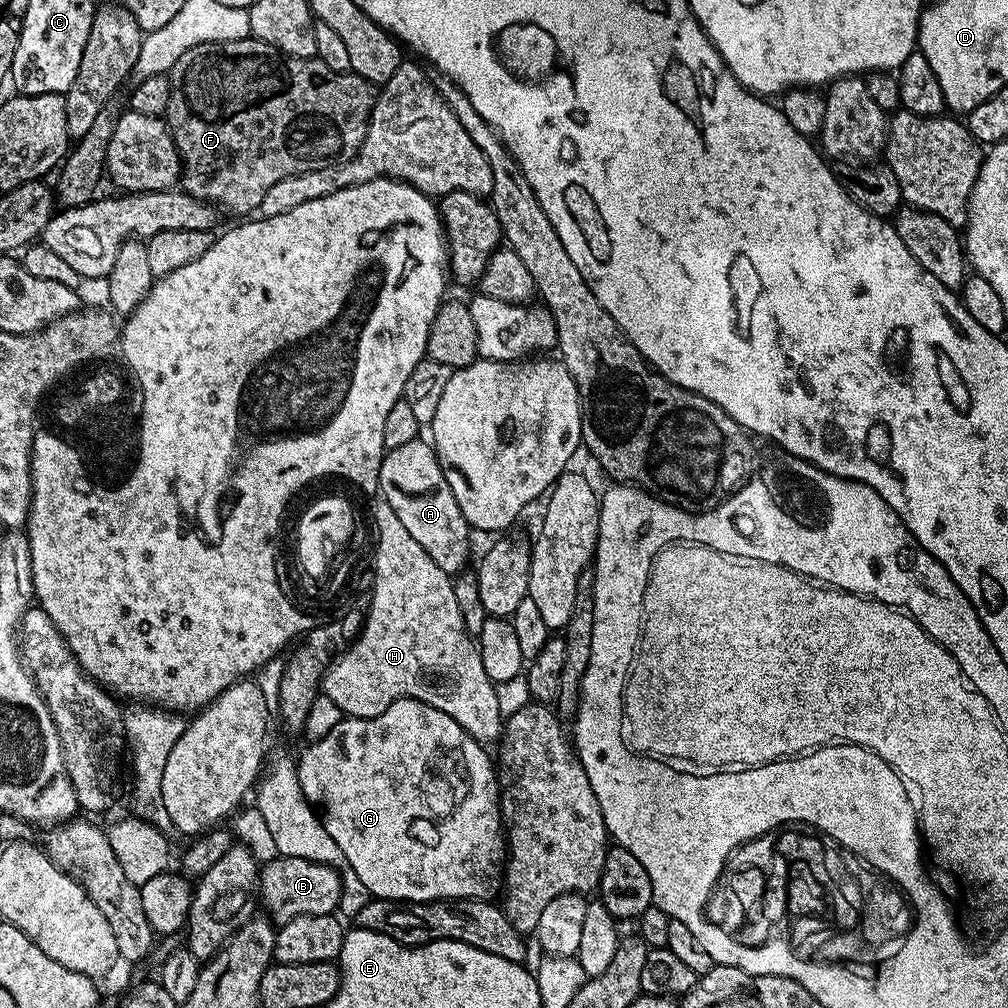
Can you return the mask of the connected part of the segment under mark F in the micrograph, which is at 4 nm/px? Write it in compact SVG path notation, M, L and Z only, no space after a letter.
M255 38L194 46L190 50L186 50L186 54L182 54L182 58L178 58L178 62L172 67L170 79L172 93L170 94L170 106L166 113L166 123L168 129L172 131L176 149L180 151L183 167L187 171L188 168L192 171L189 176L187 173L183 177L183 191L190 193L191 196L198 197L200 200L209 201L221 209L224 207L228 212L255 213L259 209L266 190L270 190L270 186L274 186L274 182L282 182L282 178L290 178L303 172L327 168L329 164L343 164L345 160L354 158L356 151L360 149L366 138L366 130L378 95L377 89L369 80L356 75L351 70L335 72L330 70L326 66L326 62L322 62L319 58L287 56L284 52L279 52L274 46Z

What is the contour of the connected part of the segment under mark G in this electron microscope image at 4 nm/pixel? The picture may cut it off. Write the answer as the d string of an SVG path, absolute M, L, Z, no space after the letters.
M403 696L390 702L390 706L386 706L386 710L374 718L343 718L325 737L313 740L307 746L309 748L295 761L296 779L301 784L302 794L318 809L327 834L337 842L345 855L345 862L366 886L369 897L421 904L427 900L492 900L495 892L497 895L501 891L502 877L506 872L506 833L500 818L498 772L493 757L492 760L488 757L489 749L466 734L466 730L462 730L462 726L458 726L450 714L442 714L442 710L415 700L413 696Z

